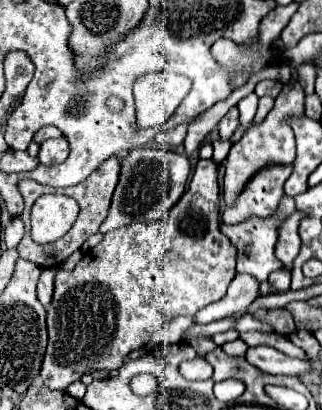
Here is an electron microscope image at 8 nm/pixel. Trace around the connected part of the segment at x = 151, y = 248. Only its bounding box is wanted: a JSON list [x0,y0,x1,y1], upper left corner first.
[40,160,236,390]

